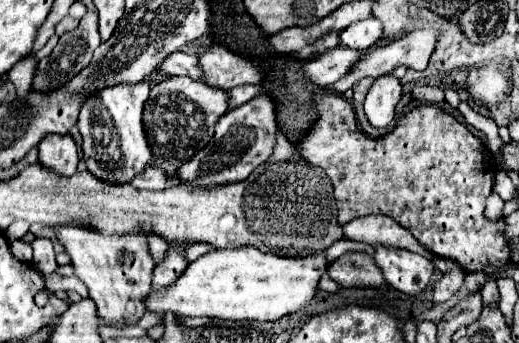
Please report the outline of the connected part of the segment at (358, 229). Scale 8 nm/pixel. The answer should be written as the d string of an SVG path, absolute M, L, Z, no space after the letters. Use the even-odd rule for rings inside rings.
M365 216L365 218L355 218L347 224L341 226L345 238L355 240L355 242L365 242L365 244L383 244L383 246L395 246L395 248L405 248L411 252L417 252L425 256L427 260L435 260L435 254L427 250L421 242L413 240L409 232L405 232L393 218L389 216Z

